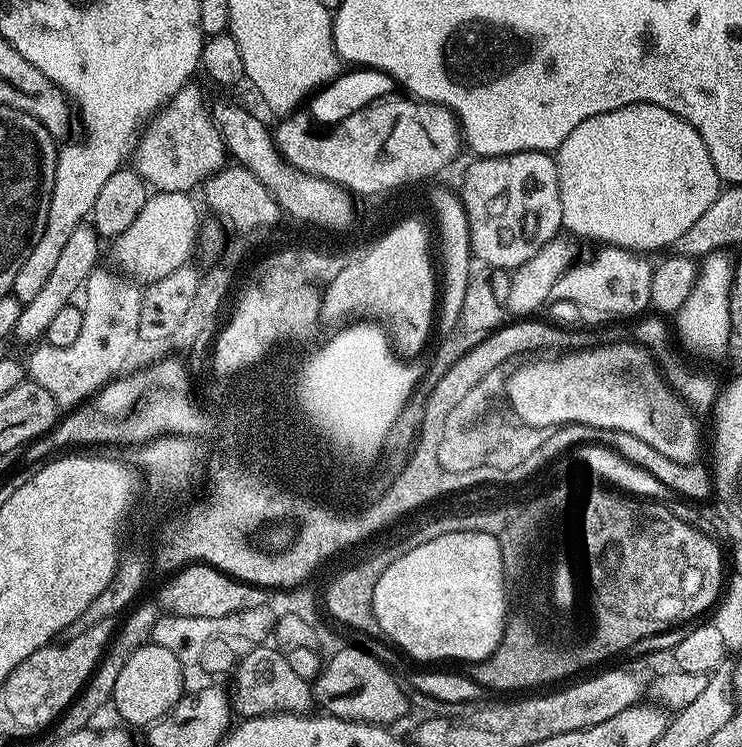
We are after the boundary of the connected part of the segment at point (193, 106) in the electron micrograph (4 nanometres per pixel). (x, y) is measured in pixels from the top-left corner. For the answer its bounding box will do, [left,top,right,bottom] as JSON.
[134,87,226,193]

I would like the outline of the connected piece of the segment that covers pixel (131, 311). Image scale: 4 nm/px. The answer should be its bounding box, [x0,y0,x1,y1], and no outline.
[27,270,141,410]

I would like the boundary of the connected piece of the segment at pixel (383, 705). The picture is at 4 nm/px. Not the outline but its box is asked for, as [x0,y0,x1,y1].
[314,646,408,726]

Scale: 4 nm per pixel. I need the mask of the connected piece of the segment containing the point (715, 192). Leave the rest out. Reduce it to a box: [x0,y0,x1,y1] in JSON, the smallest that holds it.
[554,104,722,254]

